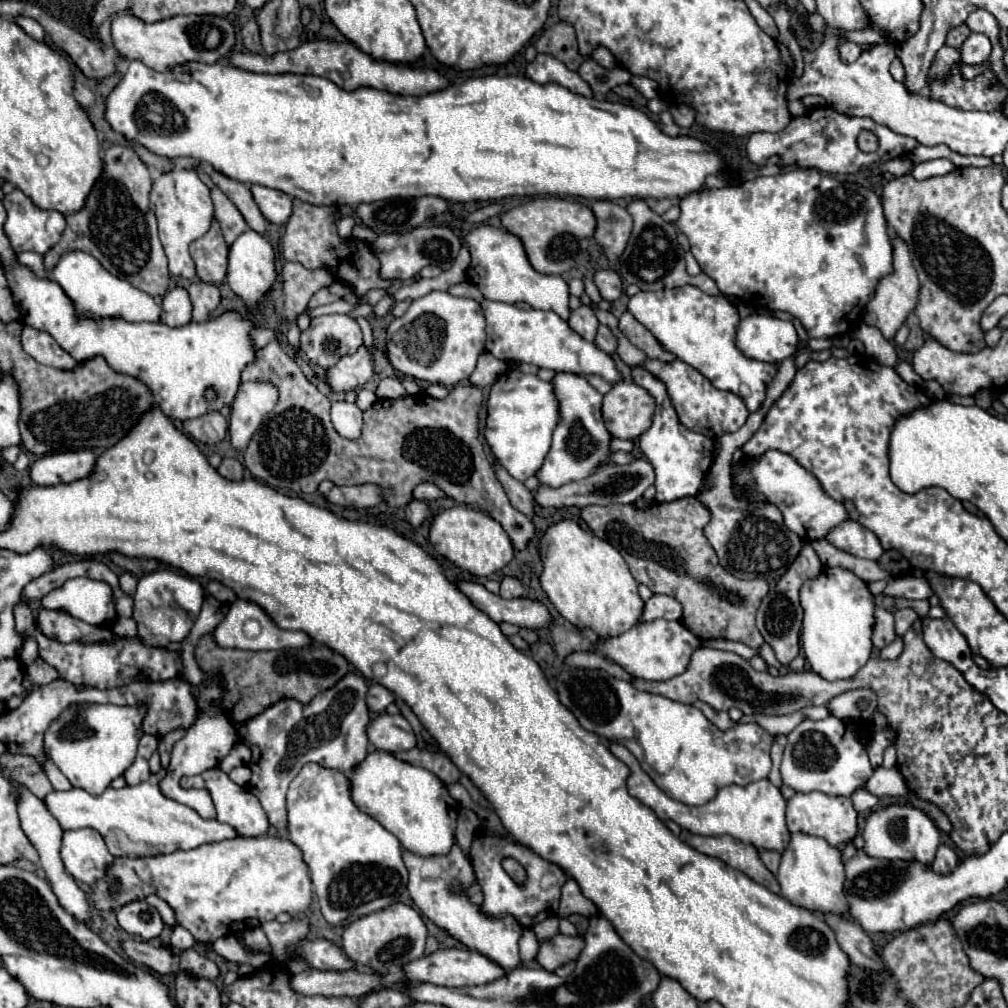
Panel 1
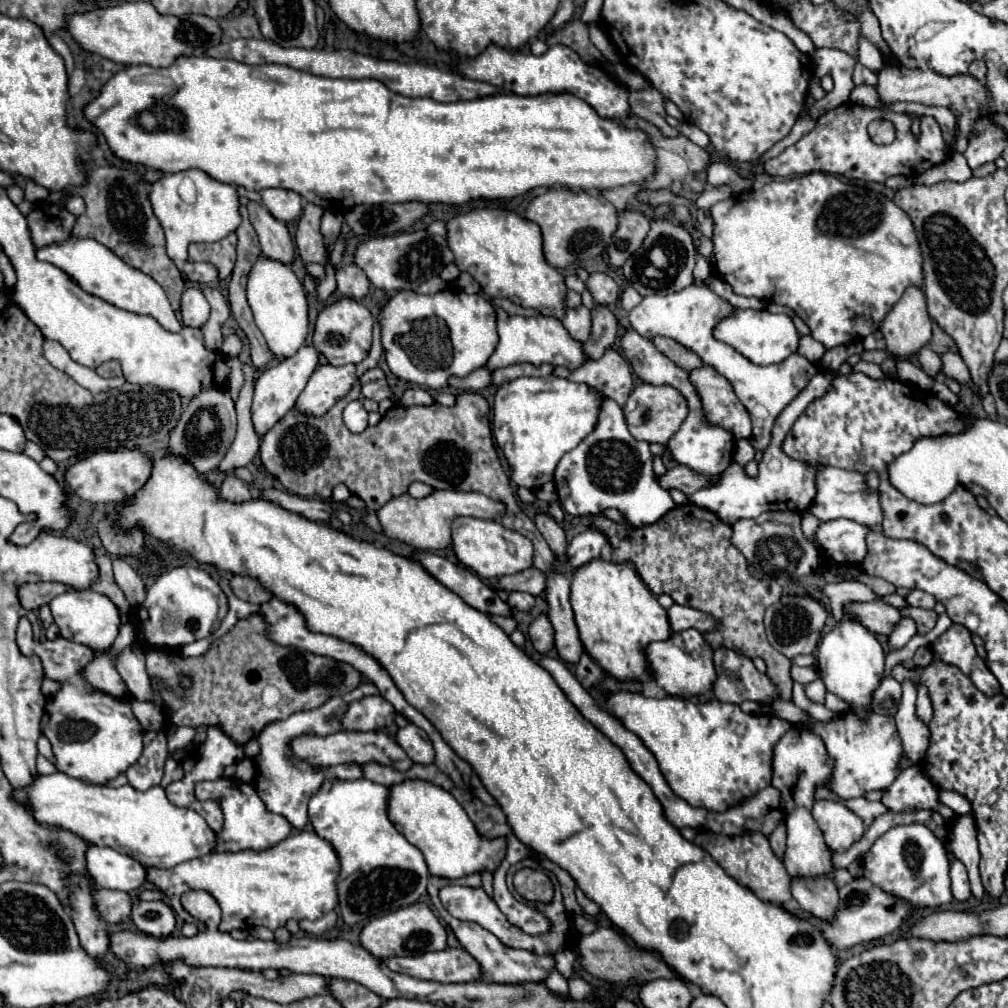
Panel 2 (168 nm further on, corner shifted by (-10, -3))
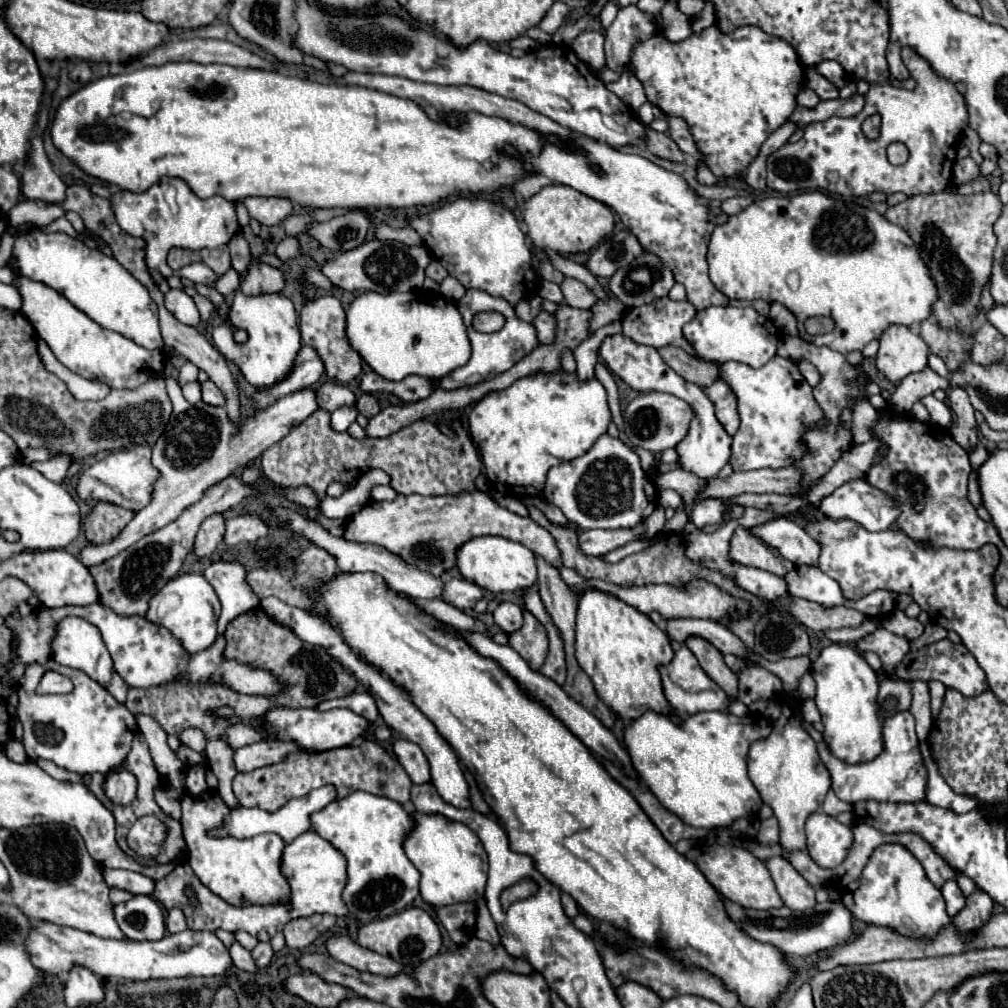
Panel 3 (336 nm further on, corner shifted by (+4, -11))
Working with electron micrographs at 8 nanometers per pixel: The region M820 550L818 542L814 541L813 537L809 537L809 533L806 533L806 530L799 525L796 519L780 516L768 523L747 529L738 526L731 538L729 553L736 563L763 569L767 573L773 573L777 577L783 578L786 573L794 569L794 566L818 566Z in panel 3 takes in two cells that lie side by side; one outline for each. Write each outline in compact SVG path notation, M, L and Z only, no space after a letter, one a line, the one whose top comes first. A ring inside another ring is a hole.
M780 516L768 523L748 527L748 533L776 549L780 556L799 567L799 565L818 566L820 545L809 537L809 533L796 519Z
M742 526L735 529L731 538L729 553L736 563L763 569L767 573L773 573L782 578L795 566L780 556L776 549L764 543L762 539L750 535L747 529Z

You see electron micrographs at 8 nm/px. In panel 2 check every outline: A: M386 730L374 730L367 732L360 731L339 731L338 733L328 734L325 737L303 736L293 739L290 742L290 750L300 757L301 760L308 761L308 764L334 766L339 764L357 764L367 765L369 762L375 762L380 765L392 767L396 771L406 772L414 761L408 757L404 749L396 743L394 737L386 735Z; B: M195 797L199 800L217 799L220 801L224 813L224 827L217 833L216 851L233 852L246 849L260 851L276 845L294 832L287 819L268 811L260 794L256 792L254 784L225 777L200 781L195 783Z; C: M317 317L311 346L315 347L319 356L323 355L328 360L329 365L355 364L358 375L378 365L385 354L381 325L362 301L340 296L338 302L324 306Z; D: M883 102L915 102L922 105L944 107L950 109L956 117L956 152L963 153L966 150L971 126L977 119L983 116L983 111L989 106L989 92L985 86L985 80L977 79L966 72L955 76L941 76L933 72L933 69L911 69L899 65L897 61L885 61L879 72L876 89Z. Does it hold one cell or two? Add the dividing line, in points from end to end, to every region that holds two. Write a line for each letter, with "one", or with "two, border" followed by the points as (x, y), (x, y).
A: one
B: one
C: two, border (376, 321), (372, 328), (372, 340), (369, 351), (355, 364)
D: one

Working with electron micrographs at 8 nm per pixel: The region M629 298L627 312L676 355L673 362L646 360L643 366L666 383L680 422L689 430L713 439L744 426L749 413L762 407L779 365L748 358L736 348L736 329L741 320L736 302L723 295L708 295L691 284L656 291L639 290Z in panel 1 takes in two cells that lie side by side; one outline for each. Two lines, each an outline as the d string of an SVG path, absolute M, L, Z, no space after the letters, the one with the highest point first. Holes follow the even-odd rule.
M691 284L656 291L639 290L629 298L627 312L648 328L666 350L696 368L718 390L740 396L749 413L762 407L779 365L748 358L736 348L736 329L741 320L736 302L723 295L708 295Z
M679 359L668 363L646 360L643 366L666 383L678 419L689 430L717 439L738 431L748 419L749 410L746 409L746 405L744 405L740 396L736 396L732 392L718 390L712 385L710 379L700 374L690 364L686 364L686 362Z

